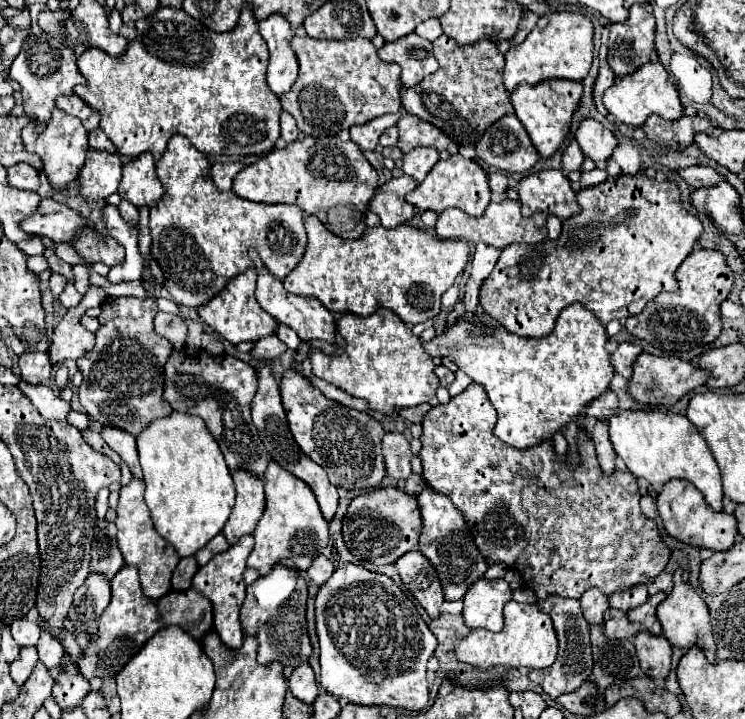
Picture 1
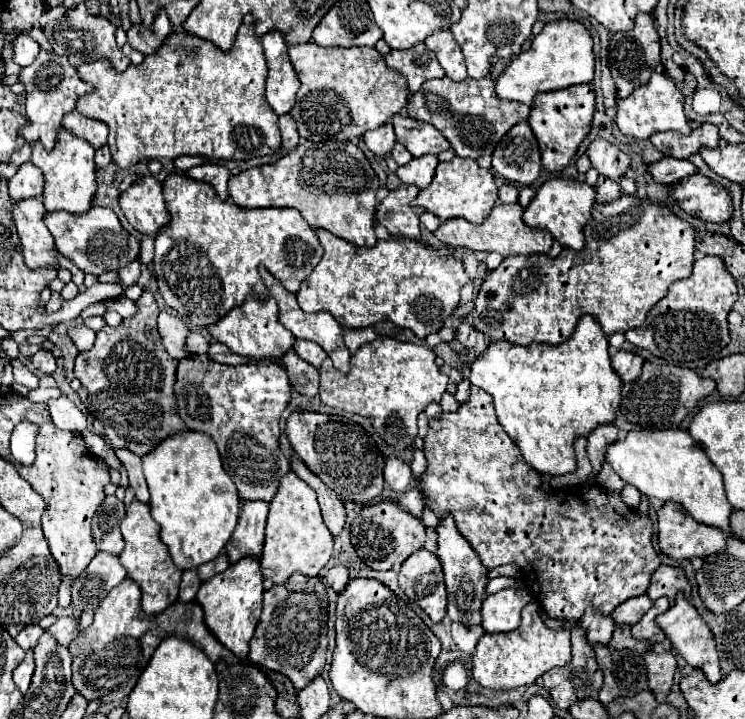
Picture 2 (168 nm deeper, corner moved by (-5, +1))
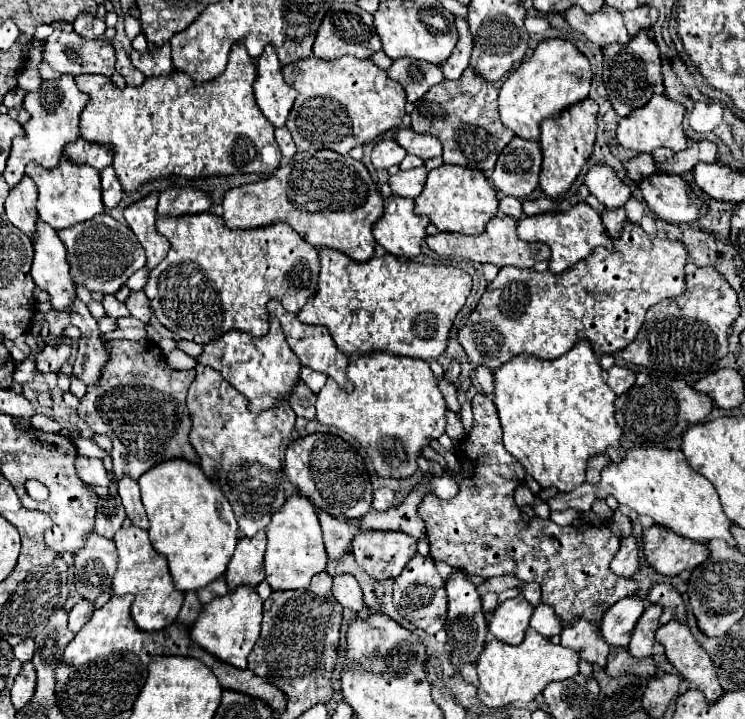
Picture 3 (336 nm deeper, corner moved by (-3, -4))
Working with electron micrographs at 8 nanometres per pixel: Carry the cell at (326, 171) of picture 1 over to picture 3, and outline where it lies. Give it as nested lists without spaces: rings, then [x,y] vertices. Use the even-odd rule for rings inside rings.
[[[330,149],[296,153],[270,177],[226,191],[222,207],[222,219],[230,229],[254,229],[284,221],[310,245],[338,249],[360,263],[374,255],[372,225],[384,213],[380,189],[364,163]]]

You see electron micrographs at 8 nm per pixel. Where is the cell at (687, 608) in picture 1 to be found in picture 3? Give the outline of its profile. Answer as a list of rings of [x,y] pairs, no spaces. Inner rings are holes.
[[[672,619],[666,625],[660,625],[656,629],[656,639],[664,645],[666,657],[678,669],[678,673],[688,679],[692,687],[700,689],[710,703],[724,693],[708,653],[704,647],[700,647],[700,643],[696,643],[686,623]]]

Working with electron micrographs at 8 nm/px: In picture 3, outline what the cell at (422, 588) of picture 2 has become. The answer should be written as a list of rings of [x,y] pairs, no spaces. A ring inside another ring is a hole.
[[[414,555],[408,561],[408,567],[404,567],[404,571],[396,577],[396,581],[394,581],[394,605],[404,619],[408,619],[412,625],[416,625],[418,629],[422,629],[430,635],[438,633],[444,627],[446,607],[448,607],[446,589],[444,589],[444,579],[436,571],[436,565],[430,557]]]

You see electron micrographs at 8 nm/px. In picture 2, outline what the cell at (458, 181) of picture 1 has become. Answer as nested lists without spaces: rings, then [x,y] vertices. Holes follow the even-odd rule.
[[[454,156],[454,160],[438,164],[430,186],[420,190],[420,194],[414,200],[414,206],[426,208],[426,212],[436,214],[440,220],[464,218],[472,224],[482,224],[484,218],[490,216],[496,200],[498,200],[498,188],[494,184],[492,172],[480,168],[476,160]]]

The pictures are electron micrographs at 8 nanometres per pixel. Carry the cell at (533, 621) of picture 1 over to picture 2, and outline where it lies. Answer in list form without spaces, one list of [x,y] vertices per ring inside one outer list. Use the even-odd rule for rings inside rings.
[[[530,602],[522,612],[522,624],[514,632],[502,634],[484,634],[472,656],[472,676],[474,680],[492,690],[512,690],[518,686],[534,684],[544,672],[566,666],[572,658],[570,654],[570,632],[566,628],[554,632],[544,626],[544,620],[538,614],[540,606]]]

